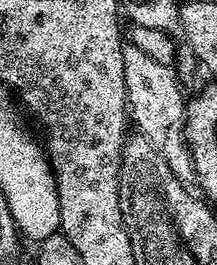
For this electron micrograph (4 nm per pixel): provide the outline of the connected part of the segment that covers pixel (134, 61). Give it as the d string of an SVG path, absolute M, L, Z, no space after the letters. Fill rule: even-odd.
M131 42L124 45L124 81L128 95L128 111L135 131L158 150L158 154L170 166L170 170L182 182L193 179L192 151L188 149L186 125L188 110L186 95L180 89L181 83L178 76L169 65L154 62L150 54L142 54Z

